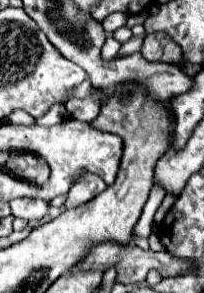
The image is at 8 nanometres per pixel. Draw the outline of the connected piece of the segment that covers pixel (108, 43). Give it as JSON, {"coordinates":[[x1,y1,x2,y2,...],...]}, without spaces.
{"coordinates":[[109,36,107,40,105,40,105,44,103,44,103,50,101,50,101,56,103,56,103,60,111,60,115,54,117,54,117,50,119,50,119,42,113,38,113,36]]}

